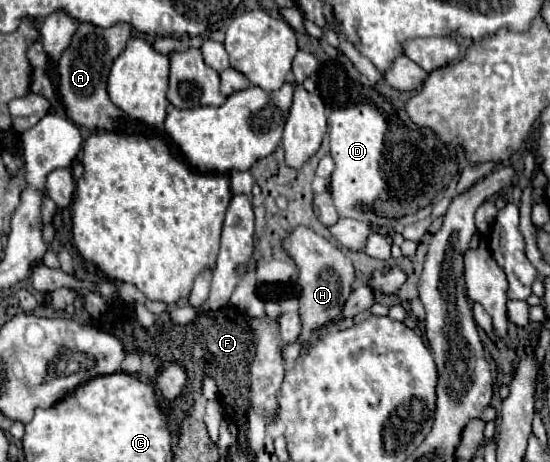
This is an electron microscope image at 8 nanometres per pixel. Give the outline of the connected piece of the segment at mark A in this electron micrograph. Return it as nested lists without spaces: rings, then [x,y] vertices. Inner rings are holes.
[[[79,22],[77,32],[71,40],[71,46],[63,52],[59,60],[59,94],[63,98],[67,116],[85,128],[99,128],[99,130],[113,130],[123,112],[113,106],[107,94],[107,76],[111,70],[113,60],[125,50],[125,44],[133,32],[133,26],[121,22],[111,28],[99,28],[89,22]]]

